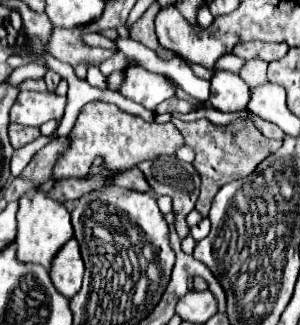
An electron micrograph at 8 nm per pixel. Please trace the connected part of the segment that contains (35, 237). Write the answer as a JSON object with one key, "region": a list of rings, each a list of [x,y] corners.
{"region":[[[30,188],[18,200],[18,260],[20,262],[36,262],[44,268],[50,268],[52,256],[74,236],[70,224],[70,212],[64,208],[62,202],[52,200],[48,192],[40,188]]]}

